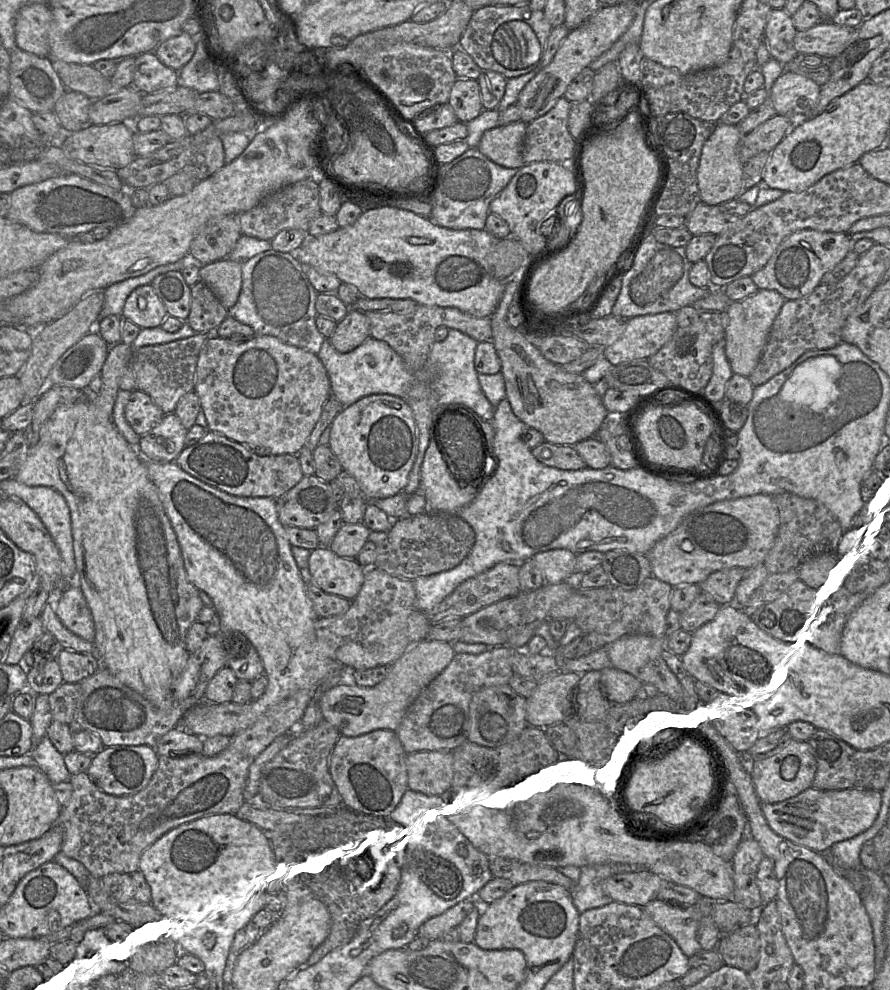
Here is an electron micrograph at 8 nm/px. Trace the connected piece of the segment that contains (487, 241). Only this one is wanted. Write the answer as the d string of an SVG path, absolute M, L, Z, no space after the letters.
M383 206L364 210L348 227L309 240L295 253L300 263L313 266L321 274L333 274L341 282L354 285L368 299L412 299L418 305L452 307L477 318L490 317L505 289L491 274L488 255L497 241L485 229L452 230L434 224L413 212Z

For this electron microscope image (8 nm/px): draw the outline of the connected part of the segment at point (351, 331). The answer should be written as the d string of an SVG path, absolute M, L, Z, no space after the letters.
M349 309L328 340L336 351L344 354L356 349L369 337L369 326L364 312Z

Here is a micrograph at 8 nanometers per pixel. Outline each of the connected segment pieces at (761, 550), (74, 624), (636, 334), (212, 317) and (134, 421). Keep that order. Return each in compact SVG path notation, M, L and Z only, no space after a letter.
M756 494L722 500L689 513L646 555L653 577L672 587L699 585L712 573L728 568L752 568L762 564L773 547L780 524L773 496Z
M76 583L62 593L56 603L56 615L71 633L85 641L93 642L95 626L83 593Z
M673 312L629 318L622 336L603 348L604 357L612 365L648 359L672 338L677 329L676 315Z
M199 281L191 288L191 307L187 324L200 334L212 334L228 316L212 290Z
M140 390L131 392L124 415L127 423L140 437L151 431L164 416L150 396Z

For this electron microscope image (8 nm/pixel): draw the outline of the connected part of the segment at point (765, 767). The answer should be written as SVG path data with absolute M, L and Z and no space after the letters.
M791 738L782 749L766 758L751 759L750 774L761 803L778 803L792 798L812 786L817 771L817 761L810 744Z

